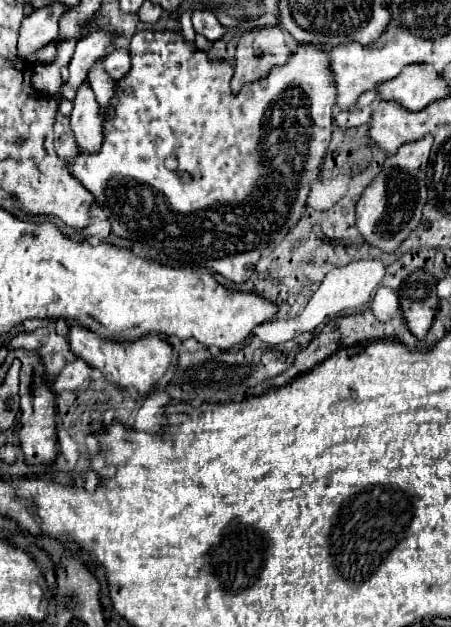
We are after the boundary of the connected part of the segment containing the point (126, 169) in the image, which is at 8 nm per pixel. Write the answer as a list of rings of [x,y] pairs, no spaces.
[[[160,30],[160,32],[138,32],[130,42],[130,58],[132,68],[130,72],[116,82],[114,98],[110,100],[110,106],[106,110],[106,122],[104,122],[104,142],[98,154],[78,154],[76,160],[70,164],[70,172],[82,182],[82,186],[94,196],[98,206],[104,210],[112,224],[112,232],[120,238],[140,242],[146,246],[152,246],[156,250],[162,250],[166,256],[178,260],[182,266],[204,266],[212,272],[222,274],[226,280],[234,284],[242,284],[250,278],[254,264],[260,258],[260,252],[264,246],[280,242],[288,230],[296,226],[300,220],[306,198],[310,192],[310,184],[318,178],[322,158],[328,150],[330,136],[332,136],[332,110],[336,104],[336,82],[330,68],[330,52],[326,52],[318,44],[298,44],[296,52],[290,54],[288,62],[284,66],[274,66],[268,76],[248,82],[240,88],[240,94],[234,94],[230,90],[230,80],[234,74],[232,64],[228,62],[208,62],[206,54],[200,54],[194,44],[188,44],[178,32],[174,30]]]

